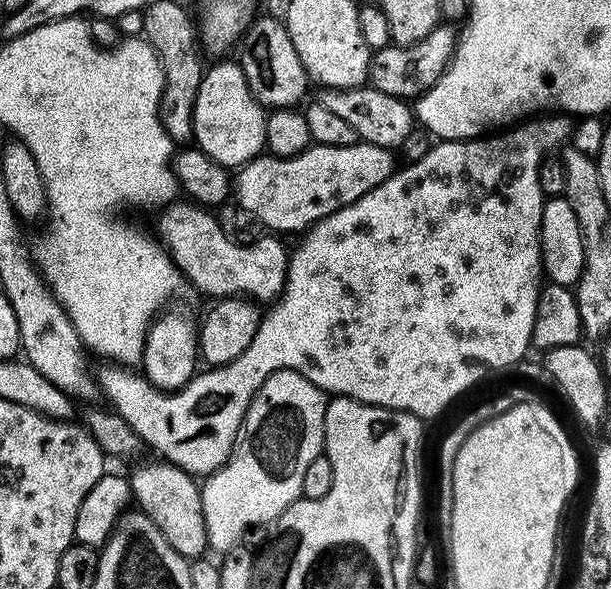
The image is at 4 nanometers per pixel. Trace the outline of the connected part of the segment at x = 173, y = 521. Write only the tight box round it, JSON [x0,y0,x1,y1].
[129,459,208,559]

